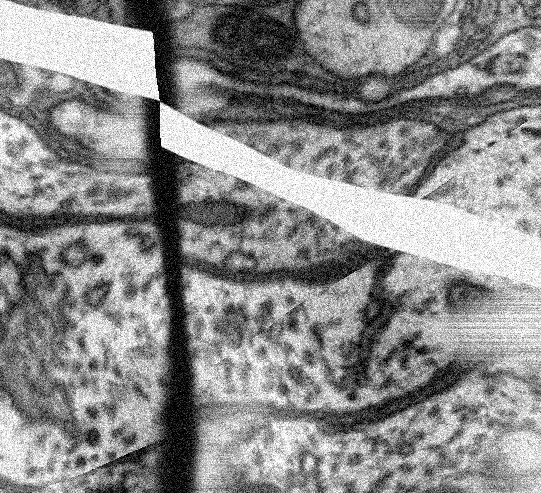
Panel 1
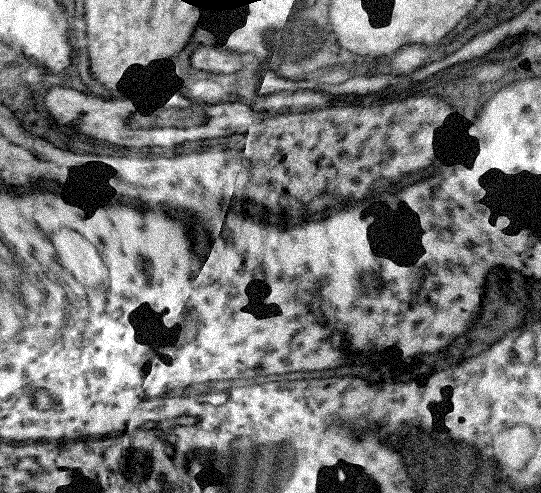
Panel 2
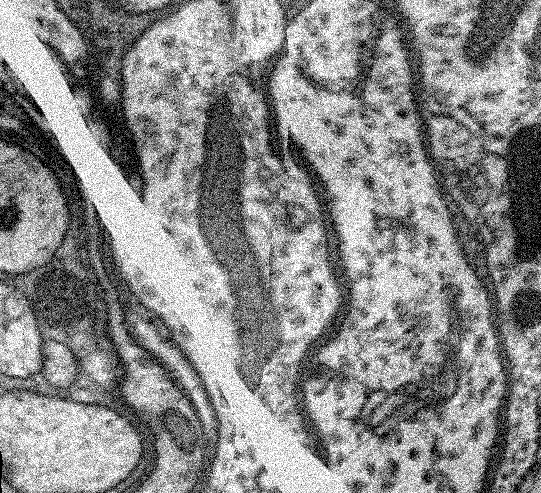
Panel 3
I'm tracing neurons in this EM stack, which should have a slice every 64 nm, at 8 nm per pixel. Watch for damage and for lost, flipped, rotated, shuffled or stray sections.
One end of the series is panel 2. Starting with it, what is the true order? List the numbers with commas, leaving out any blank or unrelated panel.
2, 1, 3

